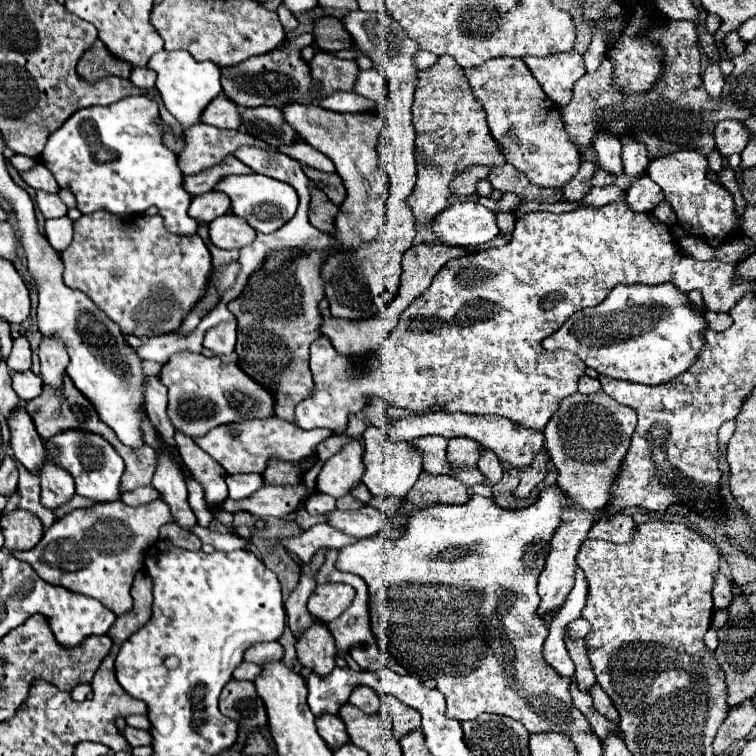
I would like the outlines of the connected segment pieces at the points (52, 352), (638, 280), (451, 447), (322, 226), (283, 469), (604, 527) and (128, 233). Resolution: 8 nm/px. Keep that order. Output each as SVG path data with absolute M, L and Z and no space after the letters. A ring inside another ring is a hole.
M42 338L38 356L40 356L40 364L42 364L44 384L54 390L62 390L66 368L70 362L70 358L64 350L64 344L58 340L52 340L52 338Z
M624 198L622 200L616 200L612 204L606 204L606 206L584 206L584 208L578 208L574 212L566 212L555 214L547 211L536 211L526 212L522 218L518 218L515 222L514 232L512 233L512 240L506 244L506 246L500 246L500 248L482 248L482 250L476 250L472 252L470 256L464 256L464 258L458 258L458 260L452 260L448 262L432 280L430 288L420 296L416 298L416 302L412 302L412 306L408 306L406 312L400 314L400 322L398 326L380 342L378 350L366 354L360 362L356 362L356 382L346 382L346 358L338 356L336 348L332 346L330 338L326 338L324 334L312 342L312 358L310 358L310 370L312 370L312 376L314 376L314 390L312 390L312 396L302 400L298 406L296 406L296 416L294 416L294 424L302 430L314 430L314 428L328 428L330 432L334 434L344 434L346 426L348 426L348 418L350 416L358 416L362 414L360 410L366 408L366 404L370 402L370 398L382 398L386 404L390 406L396 406L396 408L406 408L406 410L412 410L412 412L428 412L432 408L442 408L446 412L468 412L468 414L498 414L498 416L504 416L520 426L526 426L530 430L544 430L546 422L552 418L552 414L558 410L560 402L566 398L566 396L572 396L578 392L578 380L580 376L584 374L586 366L584 362L580 362L576 358L576 354L572 352L548 352L542 348L542 340L550 334L550 332L556 332L576 310L582 310L582 308L588 308L588 306L596 306L600 304L606 294L616 286L616 284L664 284L664 282L670 282L674 284L678 290L682 292L690 292L690 290L700 290L702 296L704 296L704 304L708 310L712 312L730 312L732 306L736 306L742 296L754 292L754 282L740 282L740 278L736 278L736 270L738 270L738 264L724 264L720 262L718 258L712 258L704 264L698 264L696 260L692 260L690 256L682 254L682 250L676 246L676 240L674 236L670 234L670 228L662 222L658 222L658 218L654 214L632 214L632 210L628 210L628 206L624 206Z
M452 438L448 440L448 462L454 468L460 466L476 466L480 460L482 446L472 438Z
M312 188L312 208L308 210L312 224L322 232L332 234L336 230L334 226L336 212L338 212L338 206L332 204L324 192L320 192L318 188Z
M272 462L268 472L264 472L264 478L268 484L296 484L302 478L300 462Z
M616 514L614 518L596 520L588 532L590 540L606 540L614 544L628 544L634 540L636 522L628 514Z
M102 210L80 216L74 222L74 240L60 256L64 260L64 284L82 290L112 322L122 328L122 334L134 334L138 338L160 336L178 330L184 316L196 304L200 292L204 290L212 268L212 256L198 234L194 234L192 238L180 238L164 228L160 216L118 216ZM166 296L174 298L176 306L144 306L154 298Z

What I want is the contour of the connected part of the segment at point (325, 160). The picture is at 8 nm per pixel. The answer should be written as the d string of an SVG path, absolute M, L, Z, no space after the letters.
M302 140L296 142L296 144L292 144L292 146L284 146L284 148L280 148L280 152L288 154L288 156L292 156L294 160L304 162L304 164L316 168L316 170L324 170L324 172L334 172L334 170L336 170L334 162L332 162L326 154L318 152L316 148L308 146L308 142L302 142Z

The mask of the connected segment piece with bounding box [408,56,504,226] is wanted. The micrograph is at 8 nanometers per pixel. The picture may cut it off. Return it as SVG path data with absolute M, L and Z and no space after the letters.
M440 56L432 68L418 72L412 124L416 128L418 182L408 204L414 210L418 226L424 226L434 214L448 206L448 198L452 196L450 184L458 174L472 166L500 166L504 164L504 156L492 142L484 108L474 98L464 70L452 56Z

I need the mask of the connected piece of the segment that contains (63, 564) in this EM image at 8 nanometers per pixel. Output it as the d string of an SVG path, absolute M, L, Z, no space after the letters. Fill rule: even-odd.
M162 500L138 508L124 502L94 504L58 518L50 528L46 528L44 538L34 546L34 550L14 552L14 556L28 562L42 580L90 596L120 616L132 610L134 600L130 590L134 576L142 568L144 552L158 540L158 530L166 522L172 522L172 514L168 504Z

